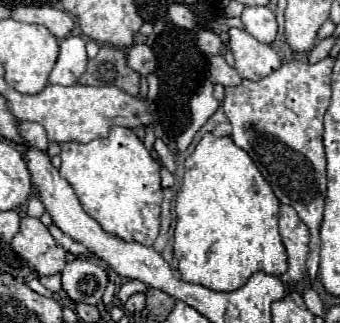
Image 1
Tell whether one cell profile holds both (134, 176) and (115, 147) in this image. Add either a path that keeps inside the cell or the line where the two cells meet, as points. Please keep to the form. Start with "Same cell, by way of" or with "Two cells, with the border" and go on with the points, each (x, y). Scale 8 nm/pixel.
Same cell, by way of (116, 156)

